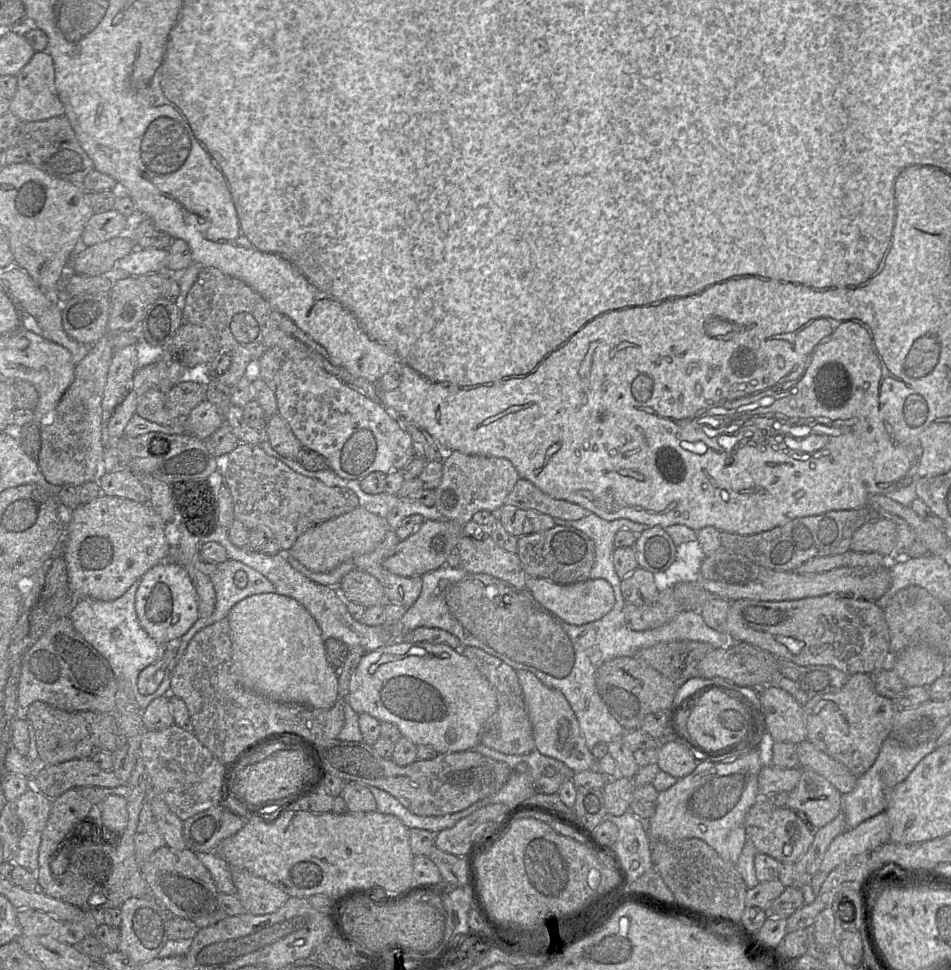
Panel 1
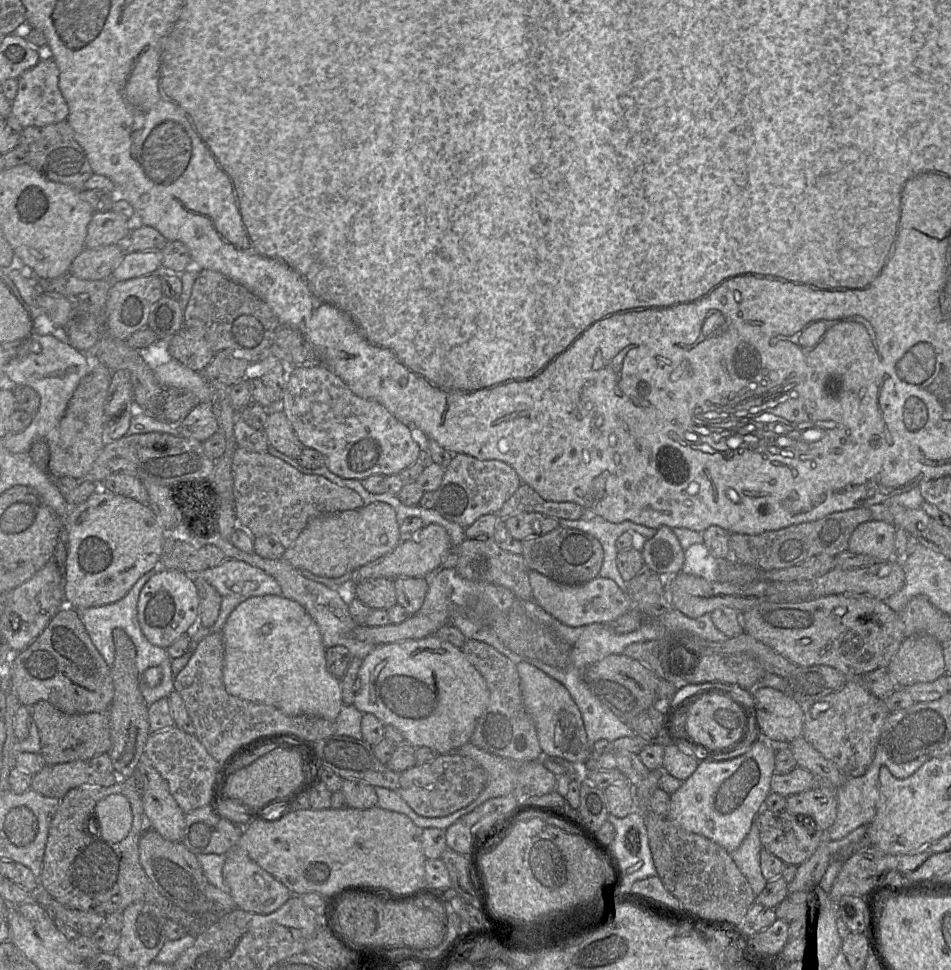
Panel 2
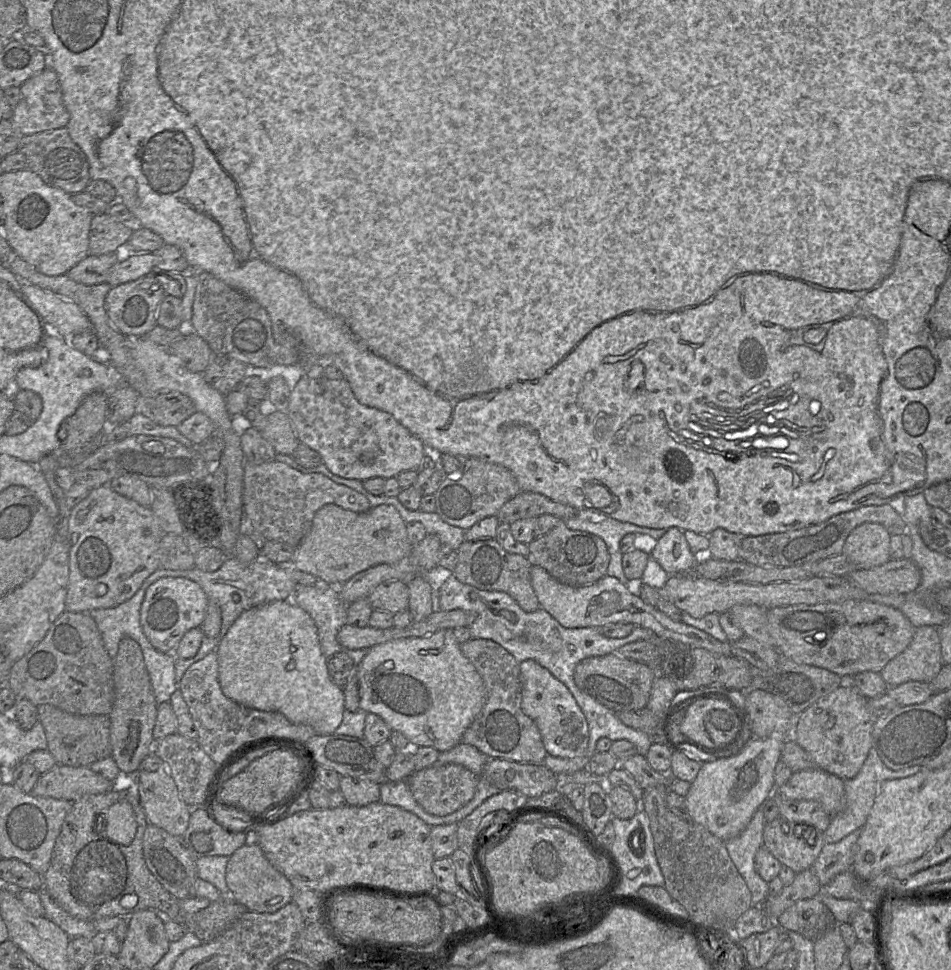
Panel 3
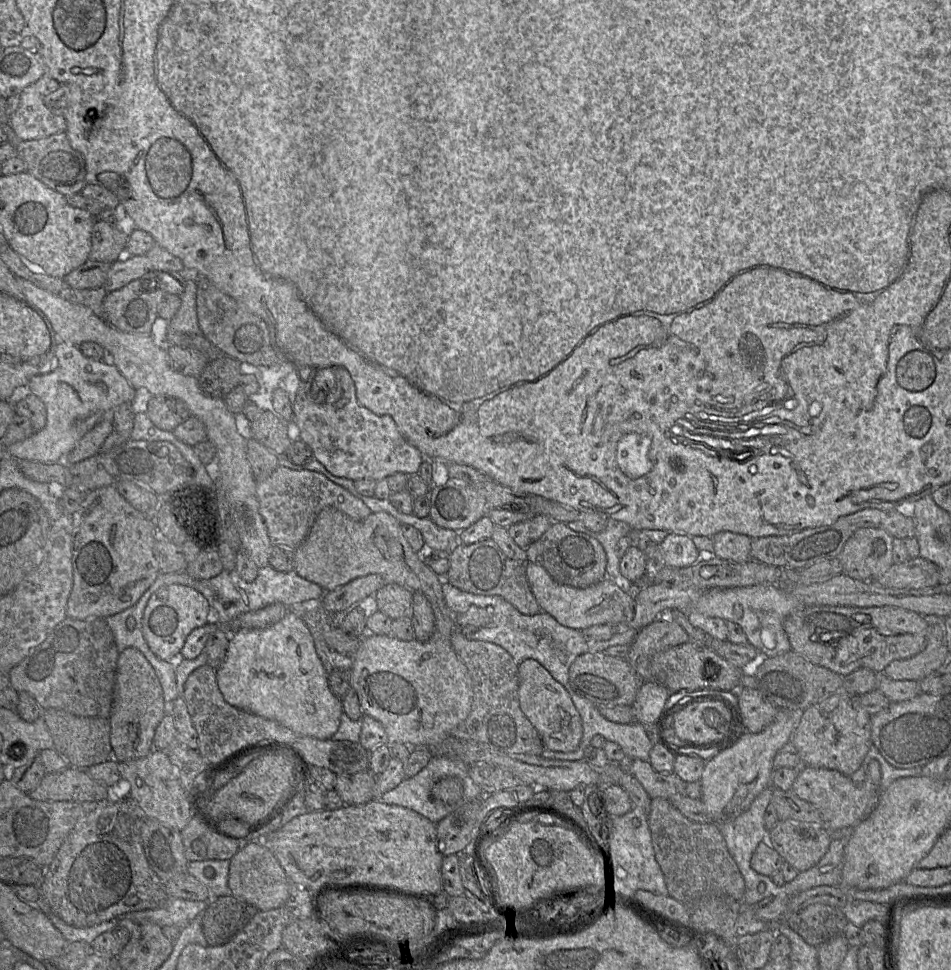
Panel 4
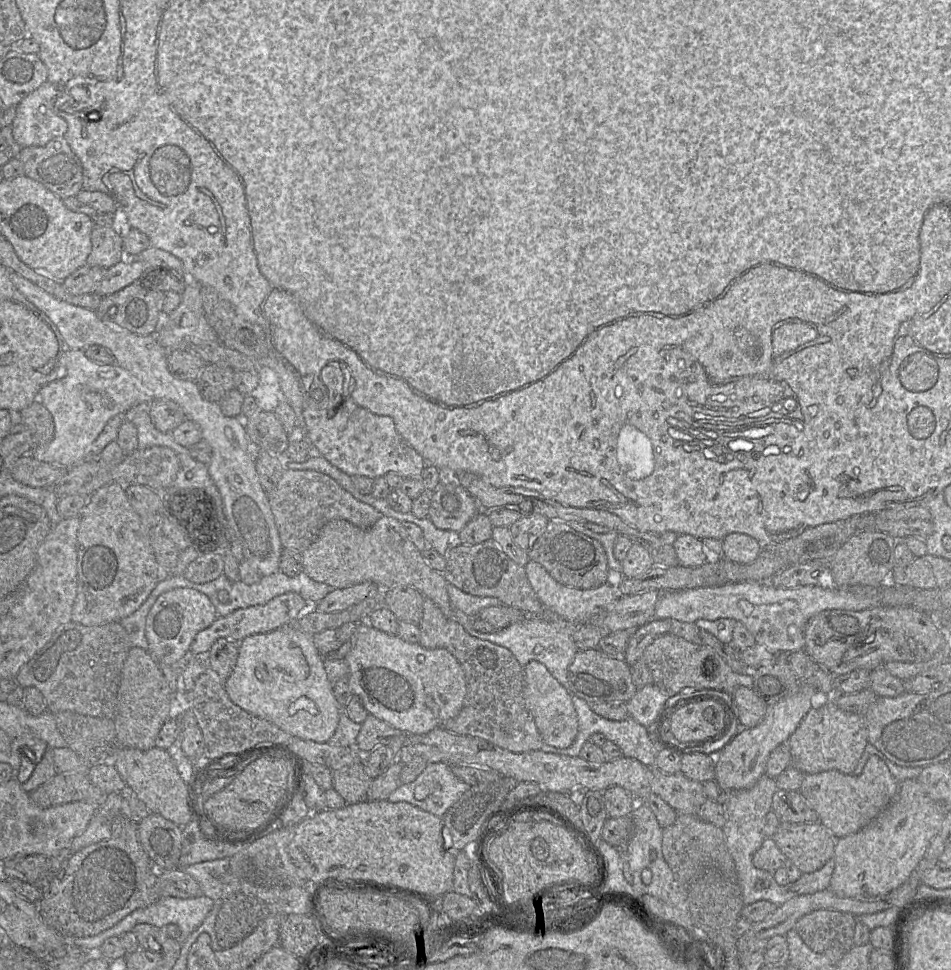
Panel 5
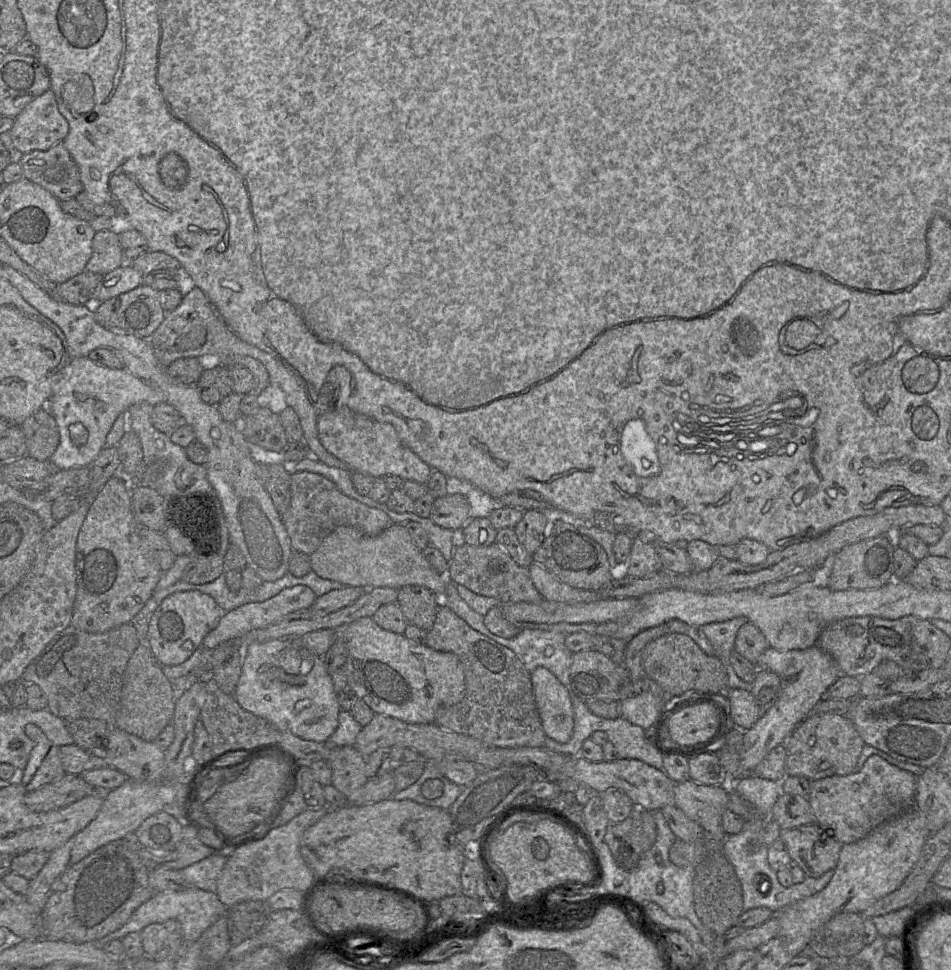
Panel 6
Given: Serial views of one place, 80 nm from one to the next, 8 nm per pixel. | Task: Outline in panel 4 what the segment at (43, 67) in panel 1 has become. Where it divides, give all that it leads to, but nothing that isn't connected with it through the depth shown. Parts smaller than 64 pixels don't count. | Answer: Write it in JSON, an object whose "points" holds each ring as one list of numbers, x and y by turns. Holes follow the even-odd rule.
{"points":[[44,74,20,93,20,103,9,123,20,140,41,139,65,132,66,119,54,114,44,103,60,87,58,81]]}

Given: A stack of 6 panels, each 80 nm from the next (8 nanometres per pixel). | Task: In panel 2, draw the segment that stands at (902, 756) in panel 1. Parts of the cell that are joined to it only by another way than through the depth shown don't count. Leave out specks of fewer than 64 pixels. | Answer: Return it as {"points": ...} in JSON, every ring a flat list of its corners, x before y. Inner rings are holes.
{"points":[[877,745,874,758,866,772,858,777,848,780,836,789,837,816,833,825,826,831,829,840,831,861,839,852,852,844,856,844,864,838,867,826,876,815,877,802,879,800,879,770,882,766,888,768,890,773,897,779,905,779,915,773,925,762,931,759,929,755,923,755,906,763,894,762,882,745]]}

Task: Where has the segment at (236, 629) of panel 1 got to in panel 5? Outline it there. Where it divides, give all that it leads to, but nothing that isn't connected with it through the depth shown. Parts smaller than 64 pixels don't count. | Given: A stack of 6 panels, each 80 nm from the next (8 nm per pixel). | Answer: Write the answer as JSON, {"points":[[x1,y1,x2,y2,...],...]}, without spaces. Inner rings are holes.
{"points":[[290,624,244,638,238,643,237,662,230,676,224,681,224,689,234,704,275,724,291,736,325,743,336,731,341,707,333,694,333,684,326,674,324,657,316,648,313,636]]}

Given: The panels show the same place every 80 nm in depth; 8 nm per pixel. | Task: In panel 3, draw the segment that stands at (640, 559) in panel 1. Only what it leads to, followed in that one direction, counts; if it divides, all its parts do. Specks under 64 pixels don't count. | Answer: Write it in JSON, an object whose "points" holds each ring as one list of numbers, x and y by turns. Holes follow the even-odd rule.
{"points":[[676,527,666,529,652,548,650,556,669,575,685,573,696,565,683,531]]}

